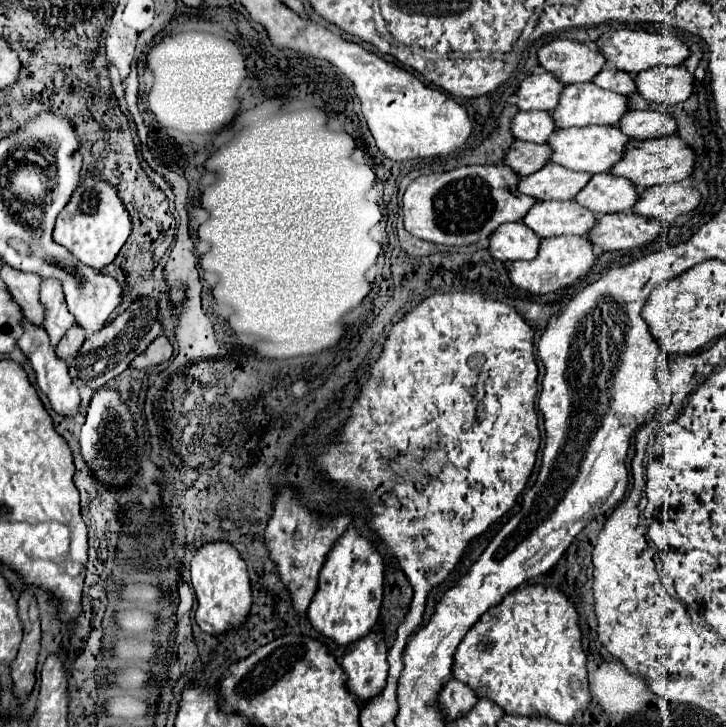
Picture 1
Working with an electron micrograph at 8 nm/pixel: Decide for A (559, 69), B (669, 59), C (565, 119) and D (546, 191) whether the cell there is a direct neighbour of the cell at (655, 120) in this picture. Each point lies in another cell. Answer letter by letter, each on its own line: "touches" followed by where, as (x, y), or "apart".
A: apart
B: apart
C: touches (622, 116)
D: apart

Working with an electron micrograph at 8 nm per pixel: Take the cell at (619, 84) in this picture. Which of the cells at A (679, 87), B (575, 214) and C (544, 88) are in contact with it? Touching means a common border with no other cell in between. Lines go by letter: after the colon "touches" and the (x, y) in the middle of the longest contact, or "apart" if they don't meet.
A: touches (634, 82)
B: apart
C: apart

